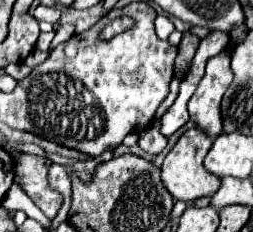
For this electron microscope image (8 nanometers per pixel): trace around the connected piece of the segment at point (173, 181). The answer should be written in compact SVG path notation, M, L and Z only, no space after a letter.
M191 128L171 148L171 152L167 154L167 158L165 158L163 166L161 166L161 182L169 190L169 194L173 196L173 200L183 200L183 202L191 204L193 200L197 200L201 196L213 196L219 190L221 178L213 176L203 166L203 158L207 156L211 144L213 144L213 140L203 130Z

